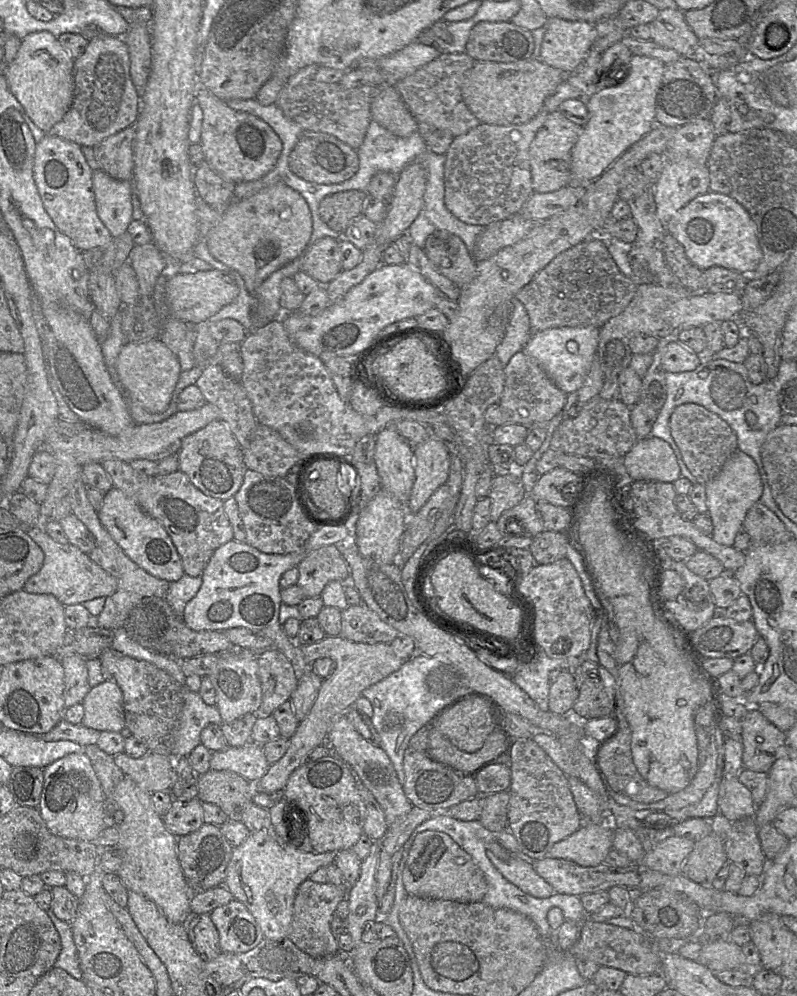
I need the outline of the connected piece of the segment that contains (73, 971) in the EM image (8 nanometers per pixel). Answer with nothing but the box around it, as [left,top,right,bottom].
[46,908,82,980]

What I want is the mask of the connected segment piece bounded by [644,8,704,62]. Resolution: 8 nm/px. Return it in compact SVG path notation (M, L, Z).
M664 9L659 11L658 16L650 24L644 24L650 26L651 41L657 45L672 49L679 53L683 57L690 58L700 62L700 56L704 55L701 52L699 45L699 39L696 37L692 29L685 21L685 15L682 10L678 9Z

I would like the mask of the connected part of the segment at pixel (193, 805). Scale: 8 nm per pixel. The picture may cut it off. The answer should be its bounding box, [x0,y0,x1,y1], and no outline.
[163,798,204,838]

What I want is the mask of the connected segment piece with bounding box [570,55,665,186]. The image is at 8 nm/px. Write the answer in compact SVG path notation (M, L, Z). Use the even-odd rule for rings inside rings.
M632 55L628 76L616 86L591 92L586 98L588 120L571 154L570 185L585 186L598 179L630 146L655 125L655 102L665 64L646 56Z

